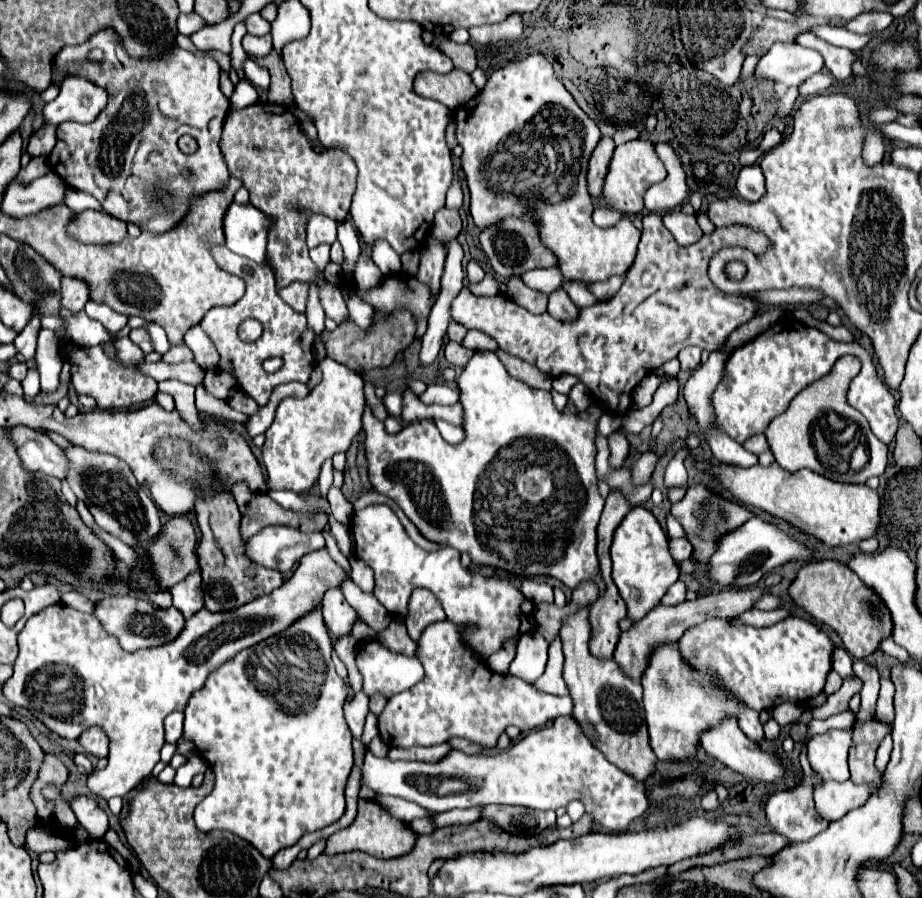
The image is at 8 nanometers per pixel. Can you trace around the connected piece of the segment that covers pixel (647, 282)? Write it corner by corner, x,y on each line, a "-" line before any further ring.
646,214
642,218
642,238
638,244
638,256
632,264
632,268
626,274
626,280
622,288
604,302
598,302
596,306
582,308
578,318
574,322
558,322
548,312
534,316
526,308
518,306
514,300
510,300
506,294
496,296
474,296
468,288
462,288
460,294
450,304
450,316
454,322
462,324
466,330
480,330
488,336
492,336
500,348
512,356
518,356
530,364
534,364
538,370
548,374
550,378
558,378
562,374
574,374
578,376
590,390
592,396
612,412
624,414
632,402
630,394
634,386
650,374
650,370
660,368
666,360
672,360
678,356
678,352
686,346
698,346
706,350
716,350
730,332
734,332
738,326
746,324
758,310
758,304
746,296
734,296
724,294
710,282
706,270
712,254
716,254
724,246
744,246
756,254
764,252
768,248
766,236
760,232
754,232
746,226
730,226
714,230
708,236
702,236
696,244
682,248
674,236
664,228
660,214

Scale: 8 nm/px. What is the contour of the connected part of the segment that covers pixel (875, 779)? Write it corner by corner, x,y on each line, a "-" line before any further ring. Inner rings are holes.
872,718
860,728
854,728
854,744
850,746
850,774
854,784
868,784
874,792
882,786
882,774
874,768
874,754
884,736
890,734
890,726

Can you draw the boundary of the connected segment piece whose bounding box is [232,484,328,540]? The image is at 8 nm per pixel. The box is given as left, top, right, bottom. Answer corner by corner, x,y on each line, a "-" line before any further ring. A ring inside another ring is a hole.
234,484
232,494
236,498
236,504
242,512
242,524
240,524
240,534
242,540
248,540
250,536
258,534
266,526
294,526
302,532
320,532
324,530
326,516
314,516
306,518
300,514
294,514
290,510
284,510
280,504
270,500
270,496
264,494
252,494
246,484

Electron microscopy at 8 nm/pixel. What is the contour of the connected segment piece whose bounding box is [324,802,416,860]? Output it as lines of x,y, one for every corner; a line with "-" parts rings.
358,802
358,816
356,820
344,828
344,830
338,830
336,834
328,836
328,844
326,844
326,854
344,854
344,852
352,852
352,850
360,850
360,852
366,852
374,858
384,858
384,860
390,860
390,858
398,858
398,856
406,856
410,854
412,846
414,846
414,832
394,820
388,812
384,812
376,802

